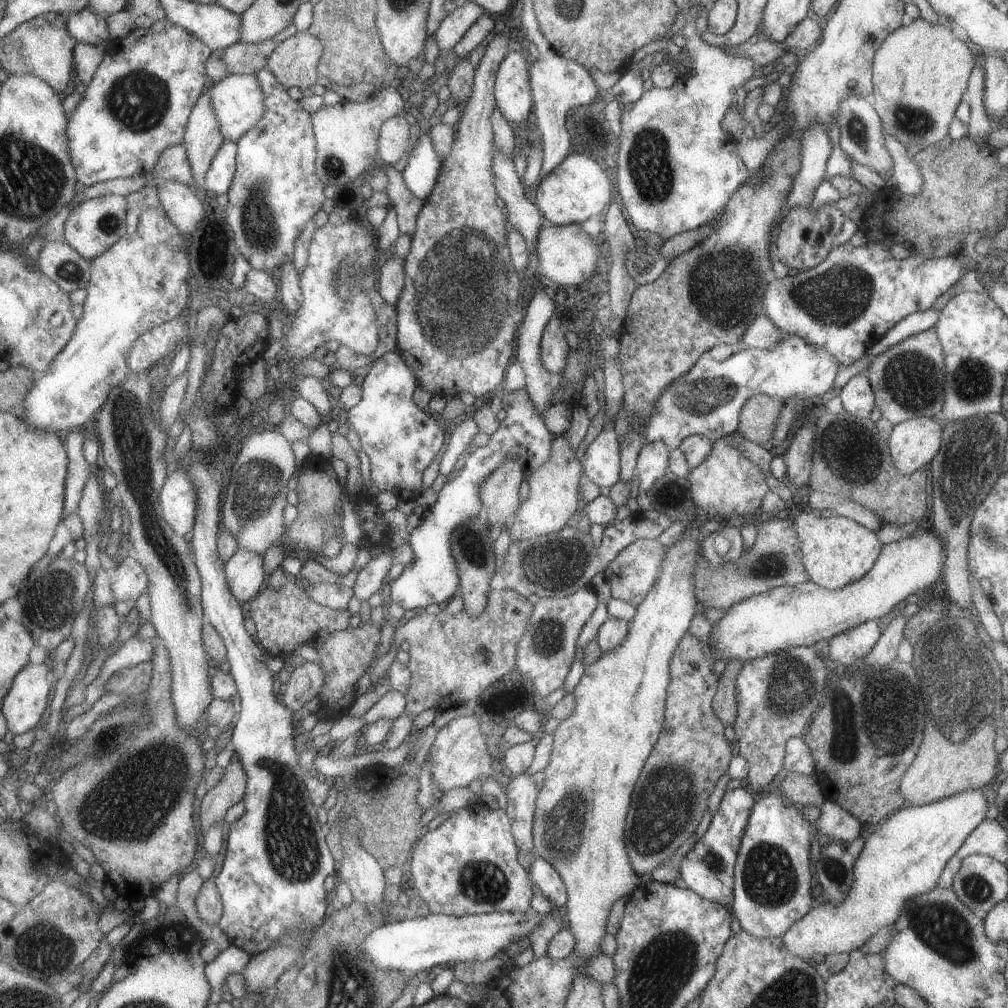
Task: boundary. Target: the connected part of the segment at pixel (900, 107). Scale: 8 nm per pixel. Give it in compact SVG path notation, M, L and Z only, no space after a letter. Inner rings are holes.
M915 18L908 25L901 25L889 34L875 52L871 66L872 95L870 101L879 116L882 129L892 135L910 151L940 144L948 134L948 127L954 118L959 102L966 96L967 80L975 62L975 50L965 39L959 39L952 30L938 22L926 22Z

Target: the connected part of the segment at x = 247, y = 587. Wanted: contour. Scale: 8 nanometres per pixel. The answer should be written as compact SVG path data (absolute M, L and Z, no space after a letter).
M239 548L227 562L227 582L239 602L249 604L267 587L269 577L265 571L265 558L247 548Z

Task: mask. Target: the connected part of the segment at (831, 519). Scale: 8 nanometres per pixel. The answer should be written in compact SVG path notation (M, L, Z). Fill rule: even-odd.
M803 509L793 512L791 521L800 542L802 562L809 581L826 590L836 590L856 582L875 564L881 543L875 532L849 518L831 514L828 518L813 516Z

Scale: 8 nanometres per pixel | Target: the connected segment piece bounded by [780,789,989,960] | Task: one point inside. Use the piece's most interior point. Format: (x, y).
(904, 857)

